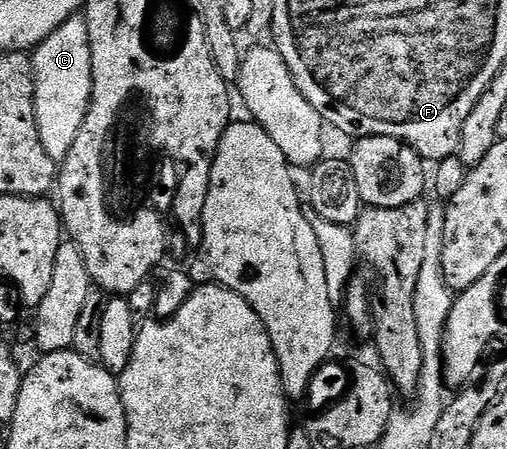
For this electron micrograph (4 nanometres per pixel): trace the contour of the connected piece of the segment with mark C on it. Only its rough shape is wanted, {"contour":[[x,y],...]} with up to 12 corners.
{"contour":[[86,19],[33,52],[35,117],[56,162],[91,106]]}

